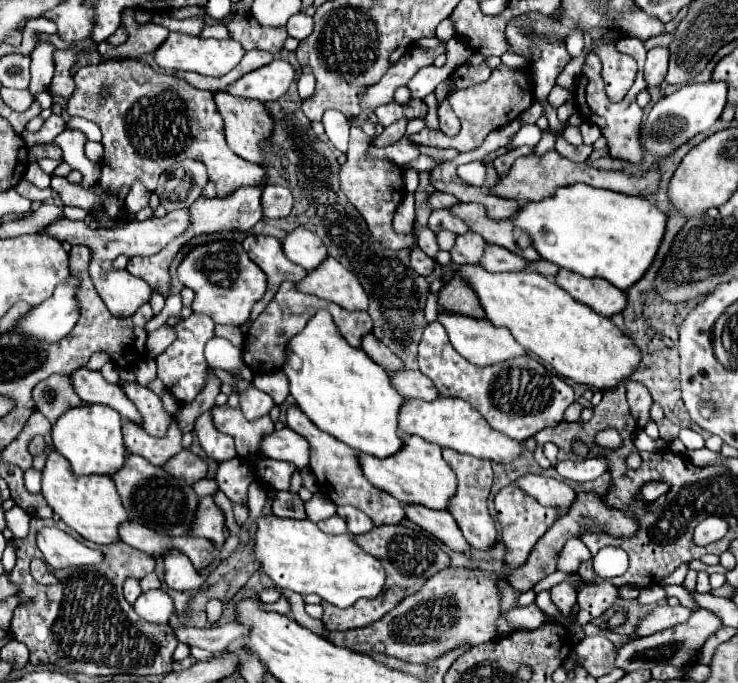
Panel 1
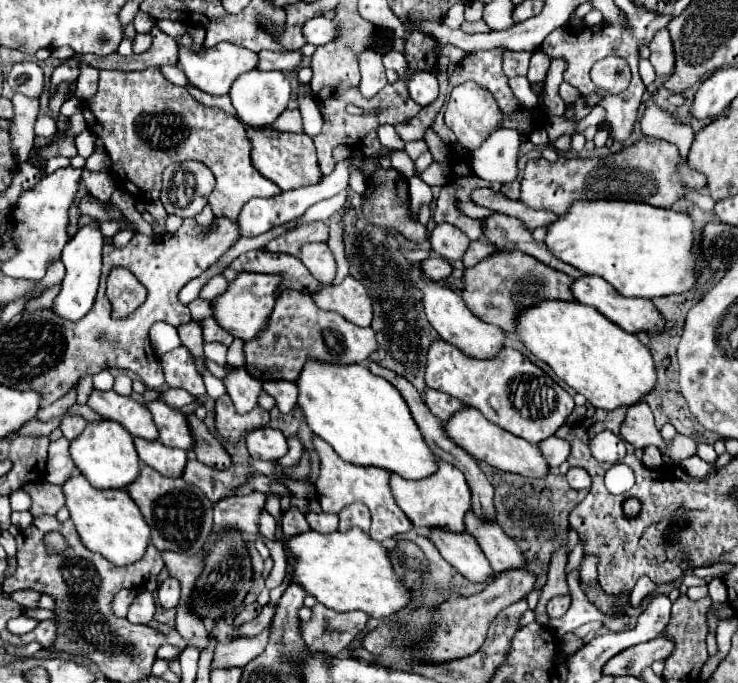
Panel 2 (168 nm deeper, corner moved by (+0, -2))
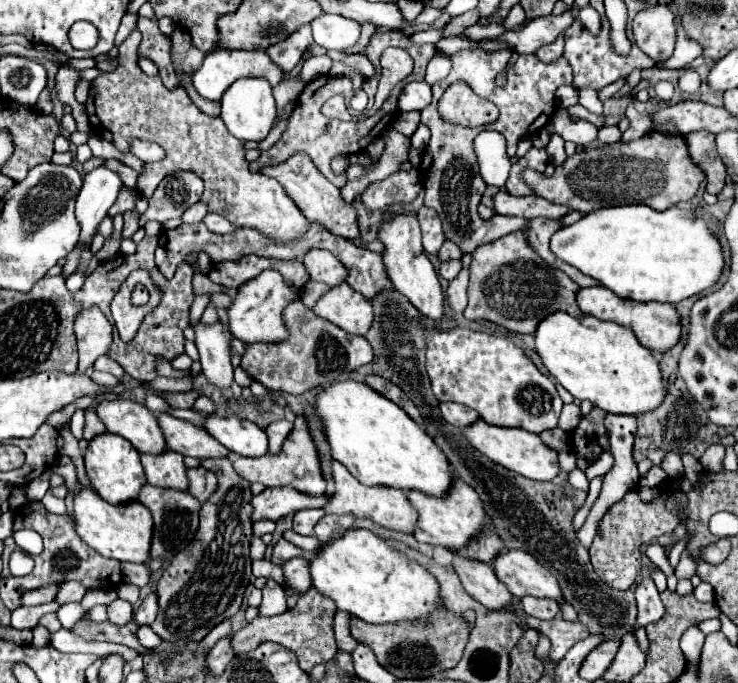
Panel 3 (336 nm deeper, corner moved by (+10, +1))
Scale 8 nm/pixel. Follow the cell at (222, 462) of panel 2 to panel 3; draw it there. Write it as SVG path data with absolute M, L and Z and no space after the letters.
M202 458L200 466L212 470L218 476L218 490L212 494L212 498L202 506L200 510L200 528L196 532L196 538L184 548L176 558L170 562L170 566L164 570L162 578L158 580L158 598L160 598L160 610L156 620L150 624L150 628L166 642L174 646L176 652L182 652L186 642L202 640L216 624L222 620L234 616L240 610L242 596L246 586L252 580L252 558L250 558L250 538L252 538L252 522L250 522L250 484L242 480L234 468L230 458Z

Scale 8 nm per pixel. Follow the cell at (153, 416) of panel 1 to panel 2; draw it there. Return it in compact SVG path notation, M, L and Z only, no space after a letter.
M150 401L146 407L150 409L154 423L160 431L160 439L158 439L160 443L188 451L194 449L194 437L190 433L190 425L178 409L172 409L162 401Z

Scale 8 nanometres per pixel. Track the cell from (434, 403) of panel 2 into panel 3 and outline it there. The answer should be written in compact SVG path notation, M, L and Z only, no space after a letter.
M440 402L440 414L446 422L450 422L452 426L458 426L458 428L468 426L470 422L480 418L476 414L476 410L462 406L462 404L456 404L456 402Z

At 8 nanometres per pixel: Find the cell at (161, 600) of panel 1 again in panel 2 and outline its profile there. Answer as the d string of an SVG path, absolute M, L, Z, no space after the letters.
M144 591L134 597L126 619L130 623L148 623L148 621L152 621L154 613L156 613L156 601L150 591Z

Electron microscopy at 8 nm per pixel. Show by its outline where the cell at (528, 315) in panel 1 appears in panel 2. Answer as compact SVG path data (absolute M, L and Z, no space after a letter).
M542 301L540 305L526 309L518 317L516 333L520 335L520 341L526 345L526 349L532 355L546 361L552 367L552 371L576 393L584 395L592 407L600 407L600 409L618 409L622 405L632 407L638 401L642 401L656 385L656 367L650 349L642 345L636 335L622 331L618 325L602 317L602 313L578 301L570 301L570 303Z

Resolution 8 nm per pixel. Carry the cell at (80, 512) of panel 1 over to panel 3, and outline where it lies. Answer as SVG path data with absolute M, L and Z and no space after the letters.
M82 486L74 494L74 520L76 534L104 558L116 558L120 562L146 562L152 538L152 516L150 510L140 502L108 504L92 488Z

